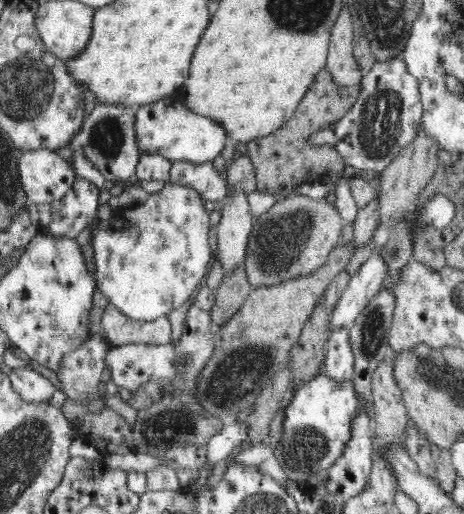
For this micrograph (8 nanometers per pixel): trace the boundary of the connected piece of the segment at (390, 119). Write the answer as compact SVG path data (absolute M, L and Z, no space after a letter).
M402 58L384 60L384 62L377 62L366 75L361 76L361 81L359 84L359 95L356 100L348 110L340 116L336 121L326 125L323 129L316 131L312 136L310 136L311 145L328 145L328 147L334 148L345 162L345 166L349 173L359 174L362 171L372 171L378 174L380 177L381 172L386 169L397 157L401 156L404 152L404 148L408 148L408 145L412 144L416 140L415 135L418 134L418 128L423 117L423 104L421 103L421 94L417 84L417 80L413 78L411 74L407 71L407 66L405 66Z

